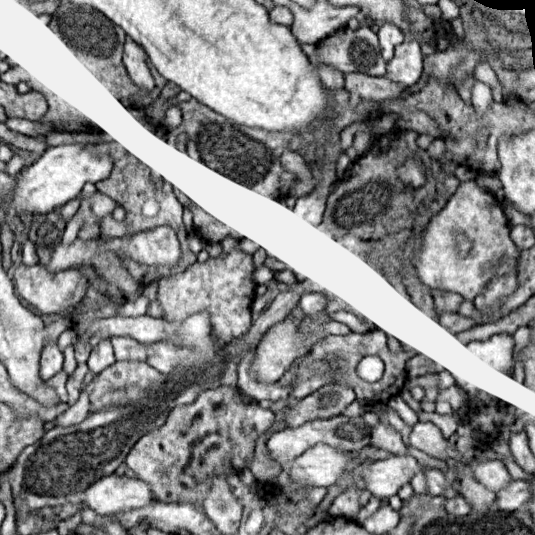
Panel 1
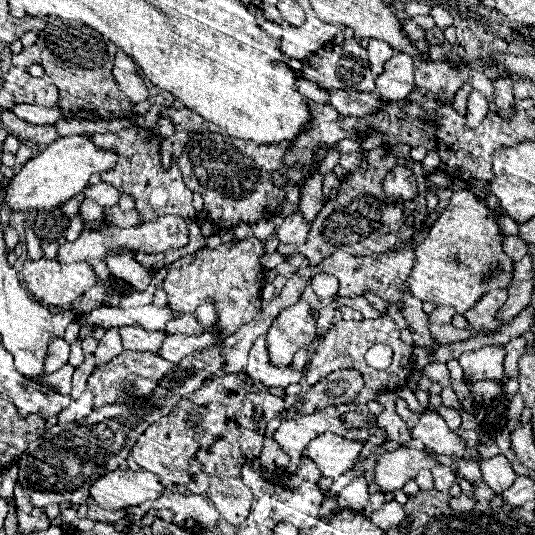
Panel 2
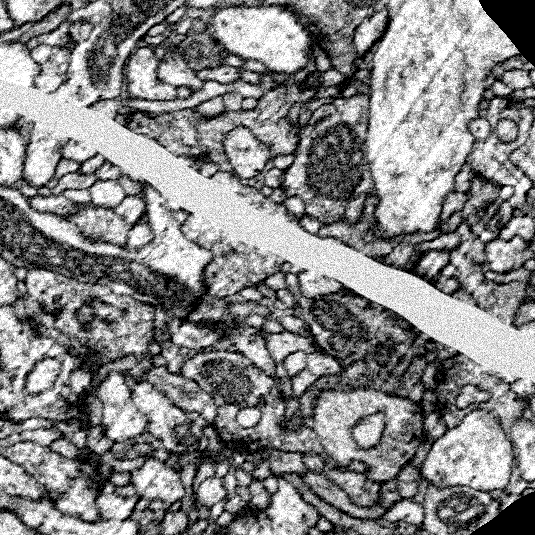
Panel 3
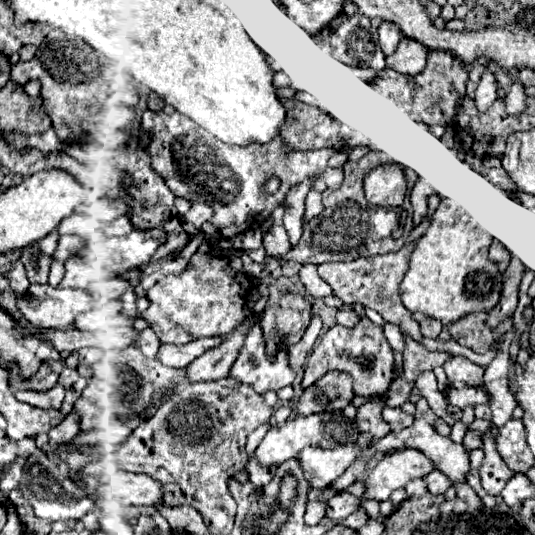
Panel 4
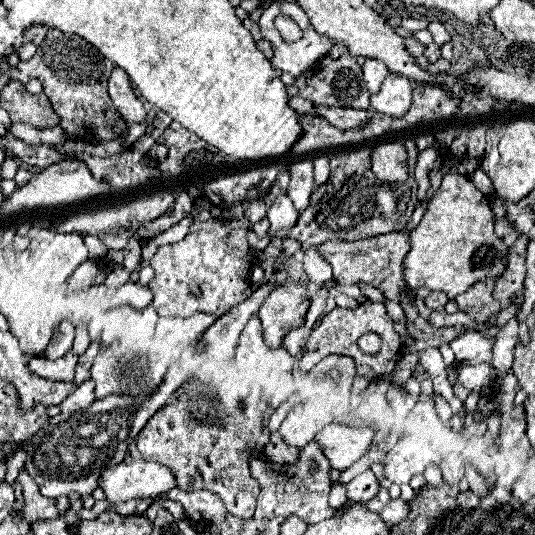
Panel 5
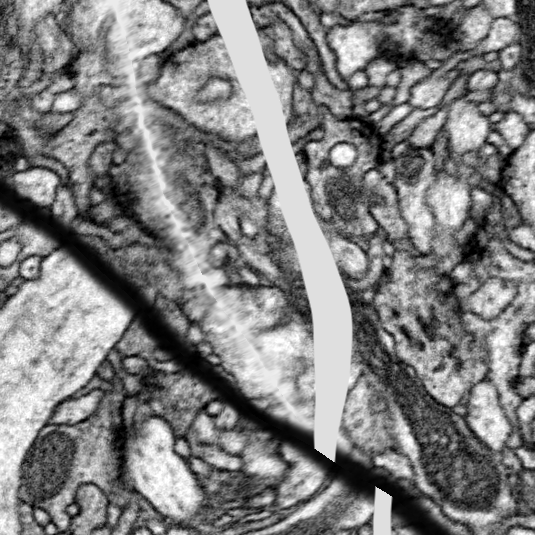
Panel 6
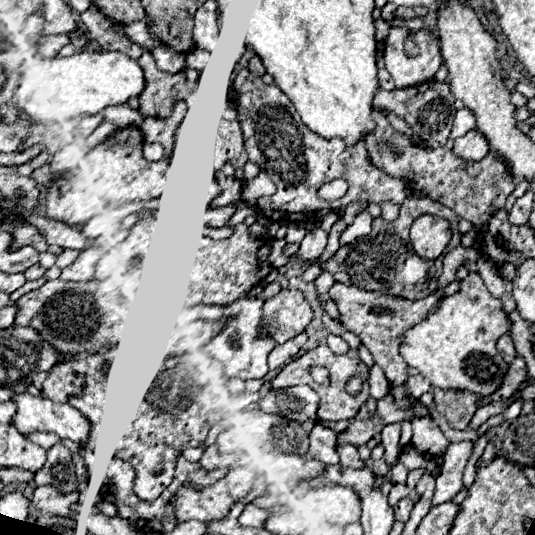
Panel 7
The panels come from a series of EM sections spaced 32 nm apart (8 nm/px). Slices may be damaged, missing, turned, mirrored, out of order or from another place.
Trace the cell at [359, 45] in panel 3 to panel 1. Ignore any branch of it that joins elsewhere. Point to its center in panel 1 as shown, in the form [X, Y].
[134, 60]

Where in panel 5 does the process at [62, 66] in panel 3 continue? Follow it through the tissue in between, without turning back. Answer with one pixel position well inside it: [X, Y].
[3, 348]

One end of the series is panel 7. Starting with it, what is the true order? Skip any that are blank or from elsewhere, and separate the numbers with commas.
7, 4, 5, 2, 1, 6, 3

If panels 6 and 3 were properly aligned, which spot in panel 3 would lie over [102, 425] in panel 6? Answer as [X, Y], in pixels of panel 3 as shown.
[337, 33]

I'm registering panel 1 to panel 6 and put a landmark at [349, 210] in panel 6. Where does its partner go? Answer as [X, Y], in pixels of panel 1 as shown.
[317, 373]

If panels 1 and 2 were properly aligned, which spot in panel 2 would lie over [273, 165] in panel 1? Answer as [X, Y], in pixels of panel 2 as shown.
[261, 182]

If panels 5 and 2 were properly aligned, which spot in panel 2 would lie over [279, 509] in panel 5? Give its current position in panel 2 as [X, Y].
[273, 515]

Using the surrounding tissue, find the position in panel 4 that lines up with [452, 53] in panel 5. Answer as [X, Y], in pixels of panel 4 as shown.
[464, 15]

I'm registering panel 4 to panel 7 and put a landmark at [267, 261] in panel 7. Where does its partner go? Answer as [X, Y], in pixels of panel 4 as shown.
[242, 275]

